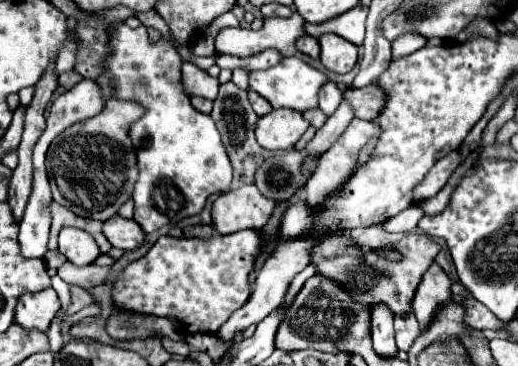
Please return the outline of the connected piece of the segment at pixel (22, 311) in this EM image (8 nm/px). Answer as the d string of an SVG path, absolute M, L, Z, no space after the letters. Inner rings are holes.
M52 287L34 295L26 293L22 295L16 307L16 323L20 323L26 329L46 331L58 311L60 311L60 299Z

